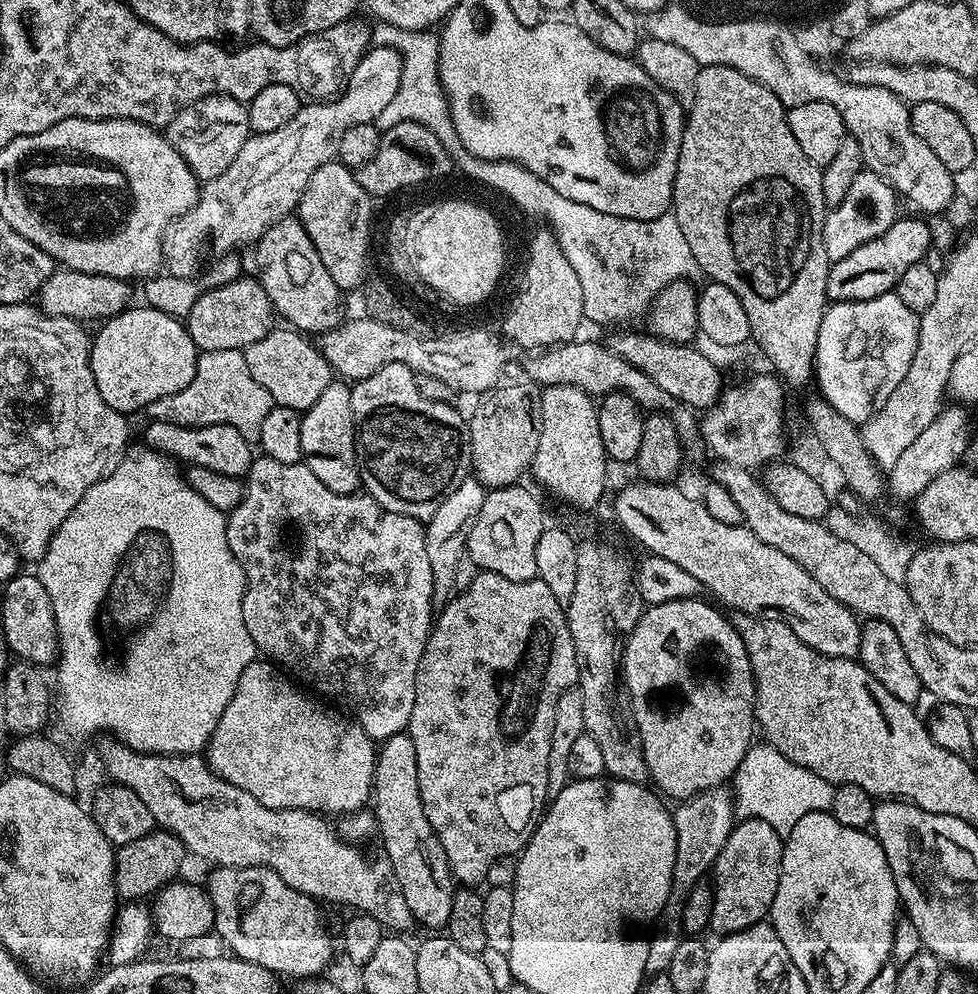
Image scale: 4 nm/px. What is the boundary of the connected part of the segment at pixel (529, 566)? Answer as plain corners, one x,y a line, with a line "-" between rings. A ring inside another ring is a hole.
515,483
509,488
493,489
485,495
482,510
468,535
466,549
477,569
502,574
502,578
510,578
514,582
537,579
534,550
546,527
544,508
539,498
530,489
520,487

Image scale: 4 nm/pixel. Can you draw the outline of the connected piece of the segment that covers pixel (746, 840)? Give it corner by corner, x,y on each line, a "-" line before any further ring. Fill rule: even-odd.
744,818
733,827
710,869
711,931
716,931
716,934
741,932
761,923
771,913
783,853
784,840
781,833
770,826
770,822

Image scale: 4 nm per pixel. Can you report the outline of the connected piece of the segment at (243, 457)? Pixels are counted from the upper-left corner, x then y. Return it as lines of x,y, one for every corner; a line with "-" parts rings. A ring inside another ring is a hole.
152,420
149,423
148,440
153,449
185,465
205,468
223,476
243,477
252,467
254,453
249,437
229,424
215,424
205,428
187,428
181,424
167,424
164,420

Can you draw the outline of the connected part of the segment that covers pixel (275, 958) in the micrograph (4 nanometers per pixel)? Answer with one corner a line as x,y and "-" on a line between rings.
249,864
247,867
225,867
215,869
216,873
206,883
208,897
216,911
214,932
229,944
231,955
251,964
262,966
273,974
295,978
316,978
332,958
332,948
324,934
324,924
316,910
317,903
298,890
286,886
273,868
262,868

